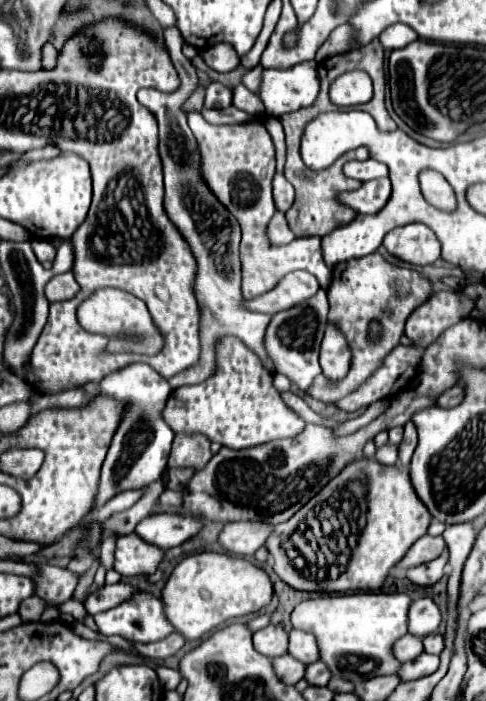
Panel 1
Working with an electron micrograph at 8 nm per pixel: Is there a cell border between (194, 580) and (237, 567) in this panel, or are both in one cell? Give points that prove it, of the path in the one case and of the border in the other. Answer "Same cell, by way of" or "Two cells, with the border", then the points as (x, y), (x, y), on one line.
Same cell, by way of (215, 571)

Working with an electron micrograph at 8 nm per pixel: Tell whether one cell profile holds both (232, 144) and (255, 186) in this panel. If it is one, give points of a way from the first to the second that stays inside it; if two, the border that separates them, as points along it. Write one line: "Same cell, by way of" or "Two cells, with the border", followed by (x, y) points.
Same cell, by way of (231, 172)

